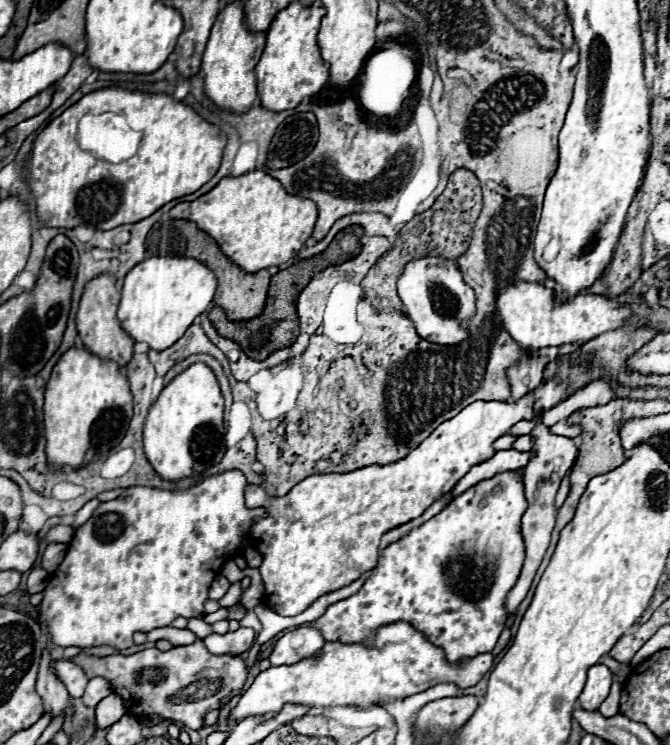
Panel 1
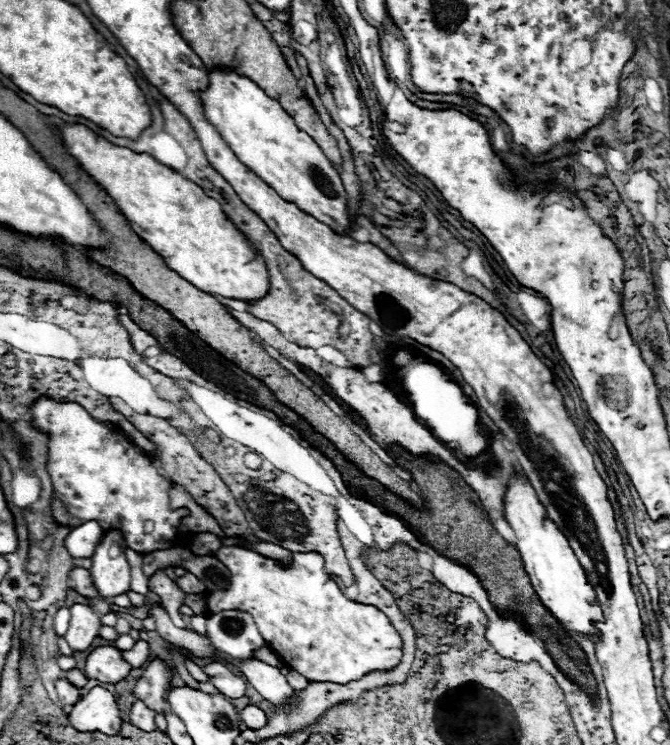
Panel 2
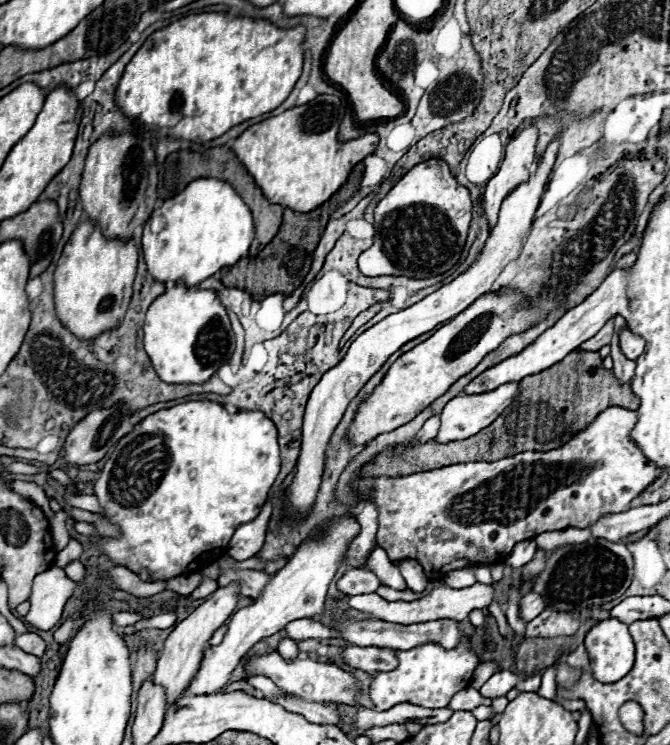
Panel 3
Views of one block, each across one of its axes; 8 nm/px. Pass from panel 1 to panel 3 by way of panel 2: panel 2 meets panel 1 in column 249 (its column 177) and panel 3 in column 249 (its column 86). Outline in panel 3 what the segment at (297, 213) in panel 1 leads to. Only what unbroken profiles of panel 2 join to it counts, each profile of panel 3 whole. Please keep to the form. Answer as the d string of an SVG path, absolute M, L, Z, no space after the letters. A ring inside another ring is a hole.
M320 94L308 104L294 106L274 118L250 126L234 140L232 152L272 204L286 206L294 212L312 212L328 202L344 186L352 168L374 154L378 146L376 134L364 134L342 144L336 138L342 116L344 106L340 98Z

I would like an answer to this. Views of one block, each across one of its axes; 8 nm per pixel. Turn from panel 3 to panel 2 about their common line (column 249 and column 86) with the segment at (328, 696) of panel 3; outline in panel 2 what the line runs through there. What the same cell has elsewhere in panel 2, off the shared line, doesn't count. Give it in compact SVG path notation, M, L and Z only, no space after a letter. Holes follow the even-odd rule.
M100 646L86 658L84 674L104 684L118 684L130 674L132 666L122 660L122 652L116 646Z

